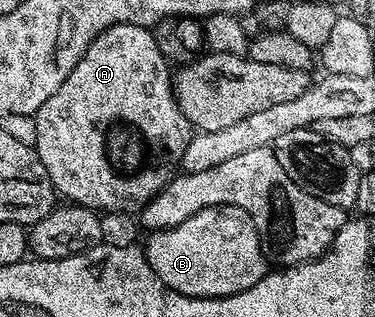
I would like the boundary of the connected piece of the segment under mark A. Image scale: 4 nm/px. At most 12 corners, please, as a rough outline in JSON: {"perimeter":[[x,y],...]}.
{"perimeter":[[152,28],[104,29],[35,114],[66,202],[140,211],[191,136]]}

